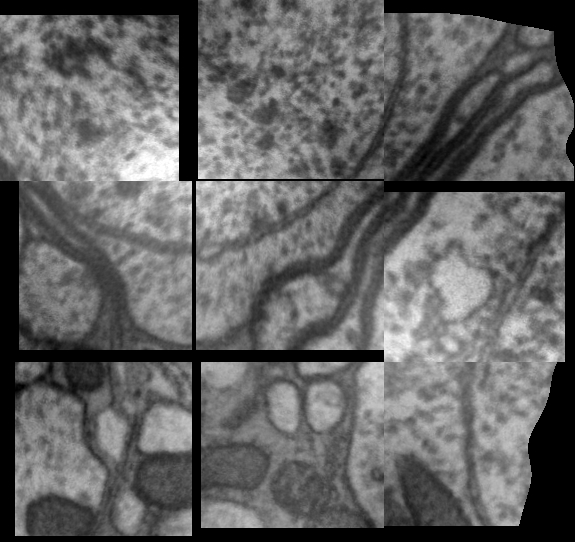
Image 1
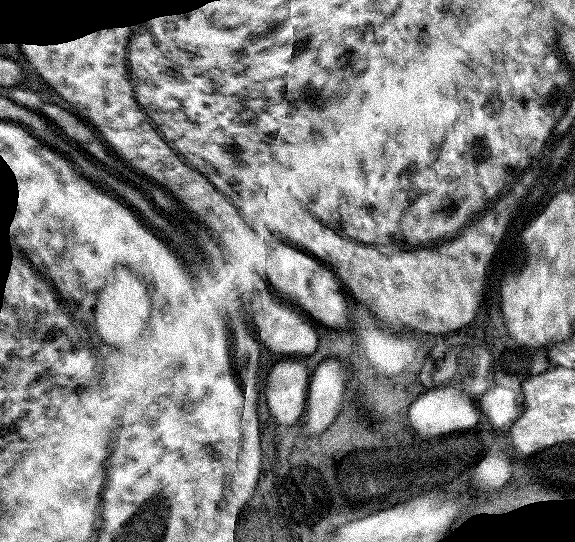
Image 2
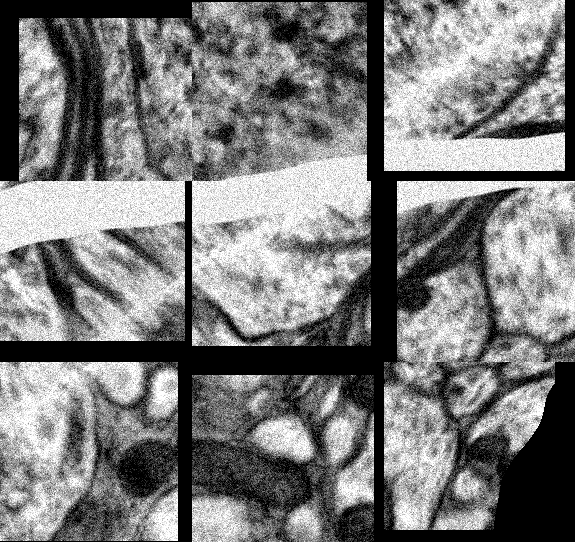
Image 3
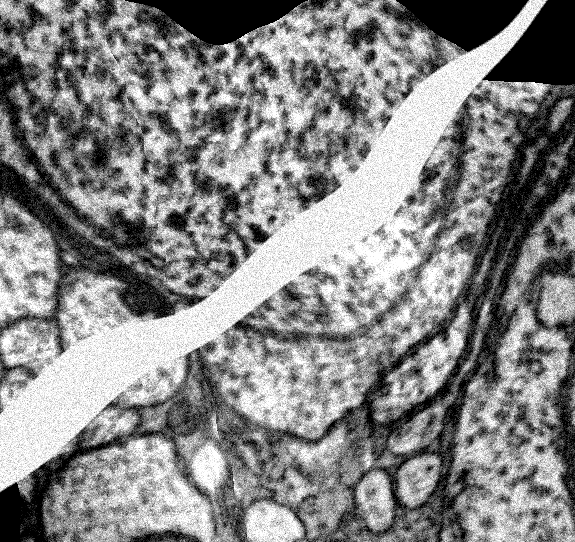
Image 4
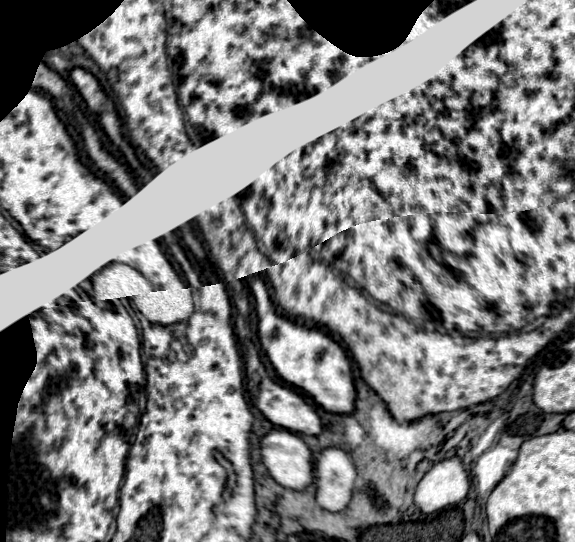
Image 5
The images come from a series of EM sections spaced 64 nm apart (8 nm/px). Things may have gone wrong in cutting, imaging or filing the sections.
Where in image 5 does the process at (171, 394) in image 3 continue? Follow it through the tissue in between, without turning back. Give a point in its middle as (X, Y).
(337, 471)

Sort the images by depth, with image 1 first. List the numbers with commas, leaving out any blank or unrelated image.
1, 2, 5, 3, 4

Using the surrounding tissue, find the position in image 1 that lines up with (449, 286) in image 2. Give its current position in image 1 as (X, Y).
(162, 294)

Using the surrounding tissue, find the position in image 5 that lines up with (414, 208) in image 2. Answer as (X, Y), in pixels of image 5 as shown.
(453, 292)

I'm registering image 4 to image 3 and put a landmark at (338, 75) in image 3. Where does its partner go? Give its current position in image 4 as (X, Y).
(164, 163)

